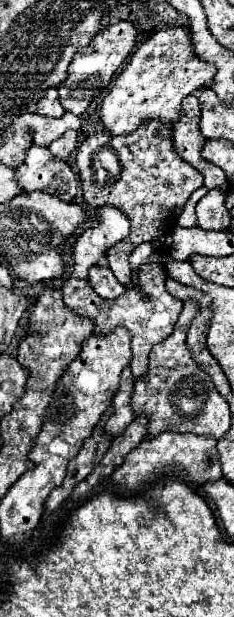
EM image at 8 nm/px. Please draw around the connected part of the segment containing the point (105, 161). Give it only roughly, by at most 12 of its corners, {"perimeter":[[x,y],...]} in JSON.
{"perimeter":[[157,122],[77,148],[85,202],[115,206],[129,236],[107,264],[173,230],[203,176]]}

